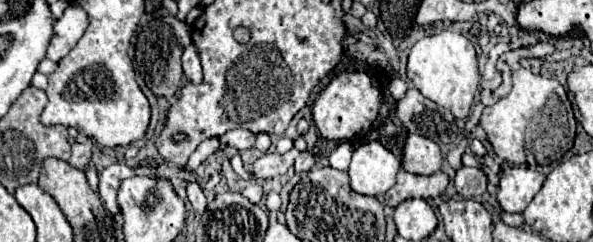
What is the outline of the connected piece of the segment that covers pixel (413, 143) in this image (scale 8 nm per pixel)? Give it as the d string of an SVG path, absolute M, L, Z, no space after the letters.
M410 134L406 138L404 158L402 158L404 170L408 170L412 174L430 176L440 170L442 160L444 160L444 156L442 156L440 146L436 142L432 142L430 138L420 136L420 134Z

